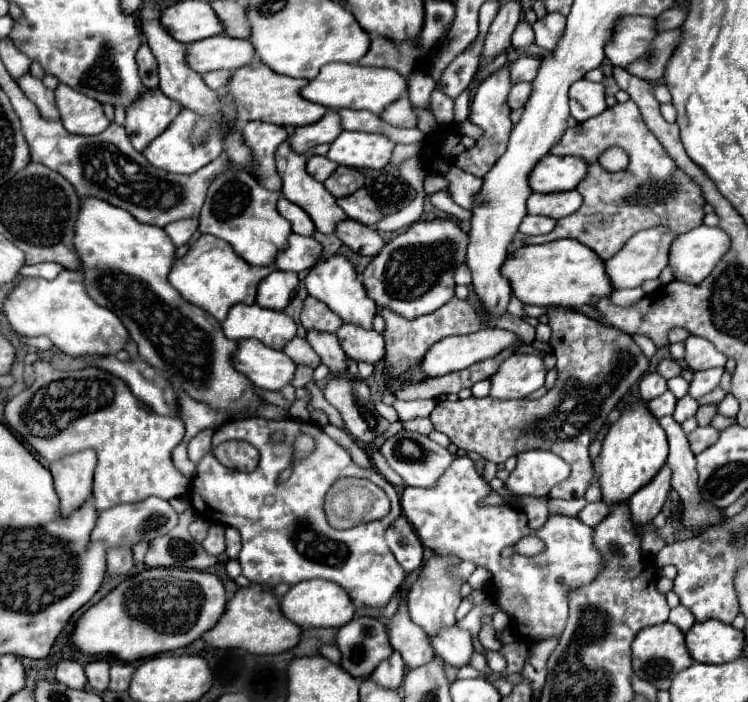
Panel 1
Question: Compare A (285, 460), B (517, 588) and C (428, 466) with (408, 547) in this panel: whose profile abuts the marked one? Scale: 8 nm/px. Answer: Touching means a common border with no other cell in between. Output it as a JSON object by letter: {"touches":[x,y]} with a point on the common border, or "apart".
{"A":{"touches":[389,546]},"B":{"touches":[414,529]},"C":"apart"}

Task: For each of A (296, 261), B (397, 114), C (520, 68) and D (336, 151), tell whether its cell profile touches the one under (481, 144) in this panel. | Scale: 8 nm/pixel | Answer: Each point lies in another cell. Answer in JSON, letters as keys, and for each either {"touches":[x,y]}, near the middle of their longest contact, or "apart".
{"A":"apart","B":"apart","C":{"touches":[509,74]},"D":"apart"}

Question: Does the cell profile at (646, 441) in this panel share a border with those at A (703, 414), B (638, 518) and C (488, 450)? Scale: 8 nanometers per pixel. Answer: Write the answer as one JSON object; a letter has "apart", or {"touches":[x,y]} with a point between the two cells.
{"A":"apart","B":{"touches":[645,485]},"C":{"touches":[593,468]}}

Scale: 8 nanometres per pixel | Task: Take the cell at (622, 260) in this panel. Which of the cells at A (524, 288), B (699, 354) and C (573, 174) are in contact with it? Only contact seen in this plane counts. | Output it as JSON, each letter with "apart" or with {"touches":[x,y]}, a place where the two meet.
{"A":{"touches":[608,275]},"B":"apart","C":"apart"}

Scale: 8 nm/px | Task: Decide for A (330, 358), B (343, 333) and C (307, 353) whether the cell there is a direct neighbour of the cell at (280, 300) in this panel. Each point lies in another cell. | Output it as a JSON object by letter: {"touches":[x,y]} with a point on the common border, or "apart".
{"A":"apart","B":"apart","C":"apart"}

